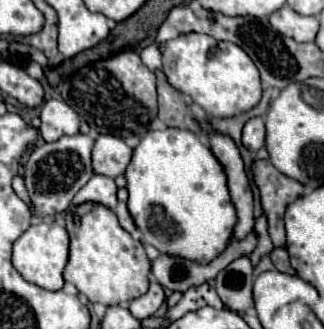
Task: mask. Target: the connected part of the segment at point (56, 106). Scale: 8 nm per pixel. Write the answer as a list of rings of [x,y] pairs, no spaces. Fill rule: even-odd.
[[[48,99],[40,113],[40,135],[44,141],[58,141],[62,135],[76,135],[80,127],[78,113],[64,101]]]

